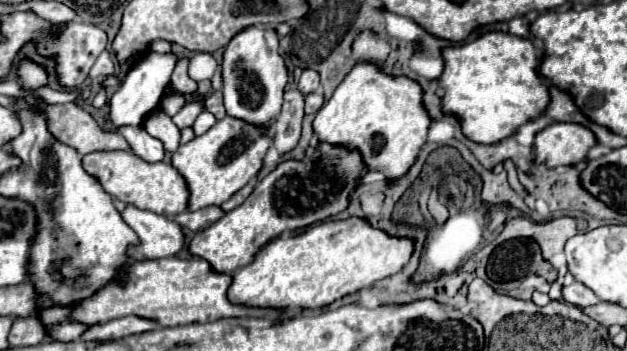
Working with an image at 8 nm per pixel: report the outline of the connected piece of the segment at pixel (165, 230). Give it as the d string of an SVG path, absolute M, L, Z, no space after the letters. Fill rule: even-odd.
M128 205L122 217L140 237L140 245L128 251L136 261L174 257L184 249L184 233L172 219L134 205Z

